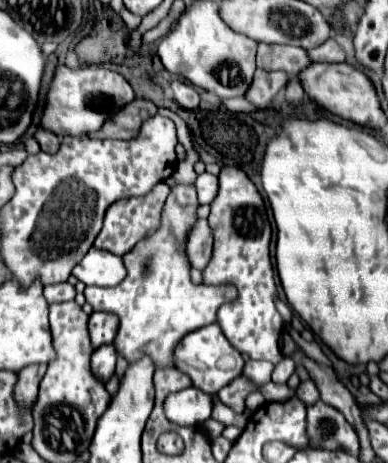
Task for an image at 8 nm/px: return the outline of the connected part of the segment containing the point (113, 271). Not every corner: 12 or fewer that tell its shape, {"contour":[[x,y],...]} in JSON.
{"contour":[[95,246],[73,268],[87,286],[117,286],[121,256]]}

